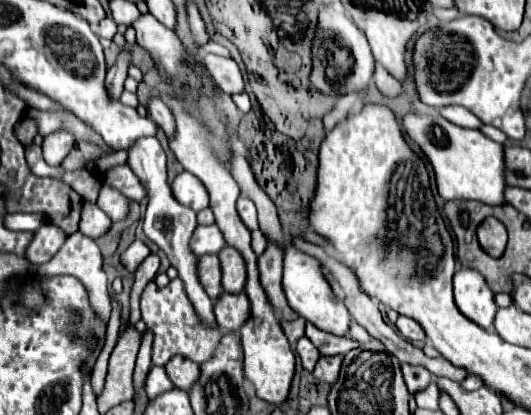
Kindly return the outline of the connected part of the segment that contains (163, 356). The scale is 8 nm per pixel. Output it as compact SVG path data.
M173 279L165 287L157 287L155 281L151 281L141 295L141 315L155 335L153 365L165 365L175 355L183 355L201 365L215 355L221 333L217 329L203 329L203 325L199 325L199 317L195 317L195 309L191 309L191 301L187 301L183 281Z

